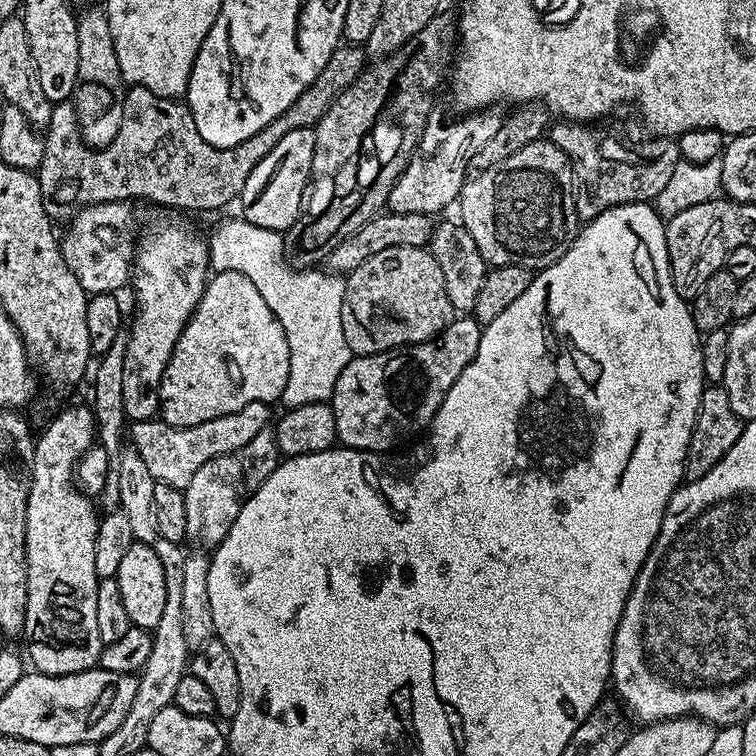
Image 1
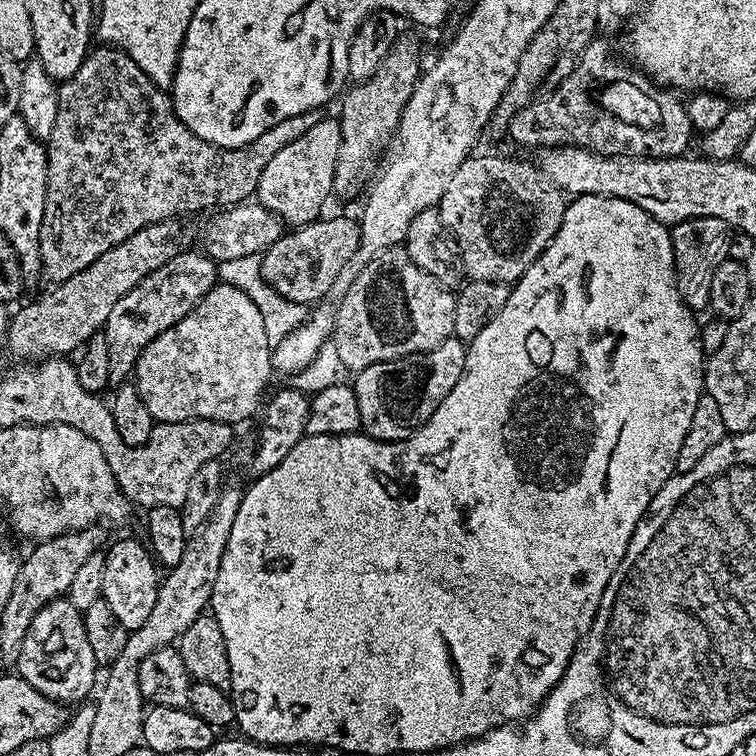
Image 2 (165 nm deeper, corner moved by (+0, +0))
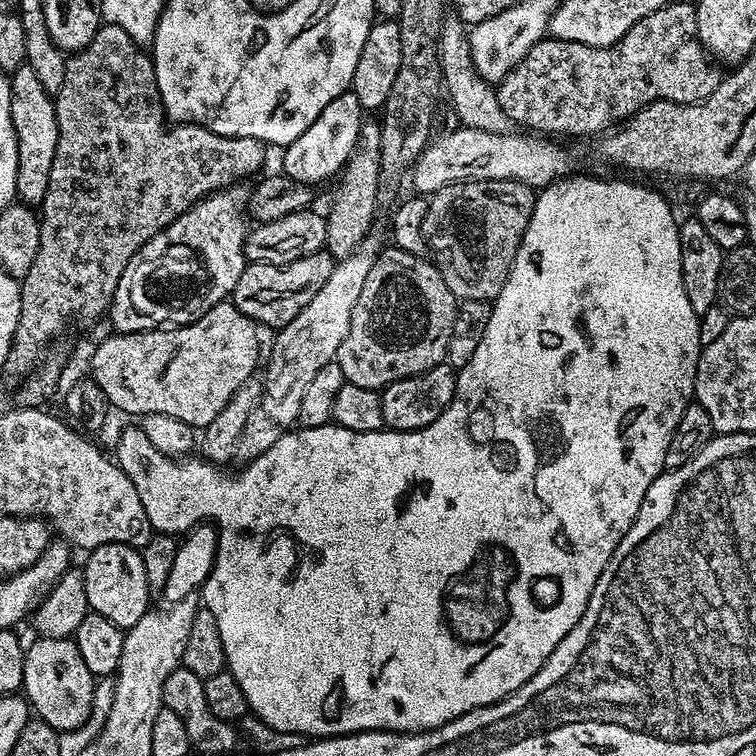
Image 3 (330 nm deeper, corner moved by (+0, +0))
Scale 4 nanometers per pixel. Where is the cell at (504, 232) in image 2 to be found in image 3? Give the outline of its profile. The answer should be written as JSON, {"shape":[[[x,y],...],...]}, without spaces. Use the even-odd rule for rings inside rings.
{"shape":[[[468,180],[446,185],[430,196],[424,240],[436,269],[457,301],[487,300],[500,295],[514,266],[537,193],[520,181]]]}

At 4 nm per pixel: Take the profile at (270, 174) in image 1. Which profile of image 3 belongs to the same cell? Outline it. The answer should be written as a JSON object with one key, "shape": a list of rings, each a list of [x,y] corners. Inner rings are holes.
{"shape":[[[350,90],[343,92],[299,138],[283,149],[284,168],[283,175],[306,183],[311,186],[319,186],[323,180],[331,176],[337,177],[352,159],[352,151],[356,149],[356,143],[360,137],[360,128],[366,122],[366,110],[358,102],[358,98]]]}

